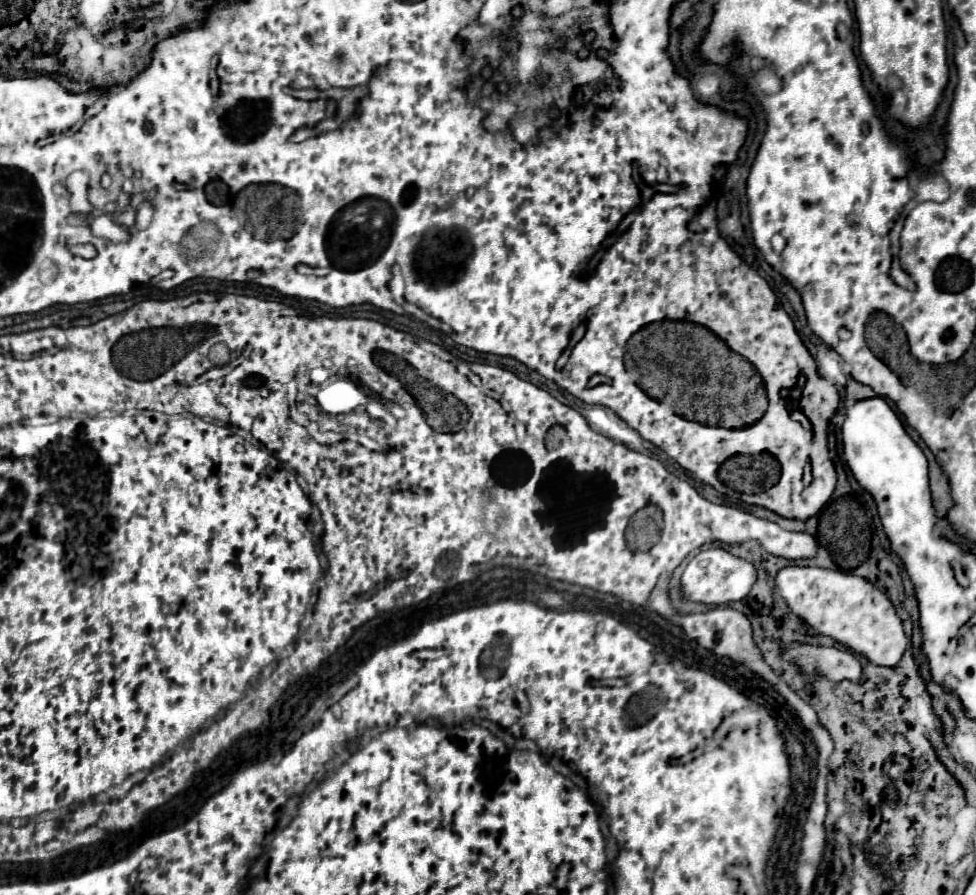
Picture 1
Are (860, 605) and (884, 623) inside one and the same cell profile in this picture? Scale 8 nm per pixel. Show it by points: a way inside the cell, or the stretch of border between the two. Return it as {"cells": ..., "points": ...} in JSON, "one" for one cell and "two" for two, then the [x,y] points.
{"cells":"one","points":[[872,611]]}

